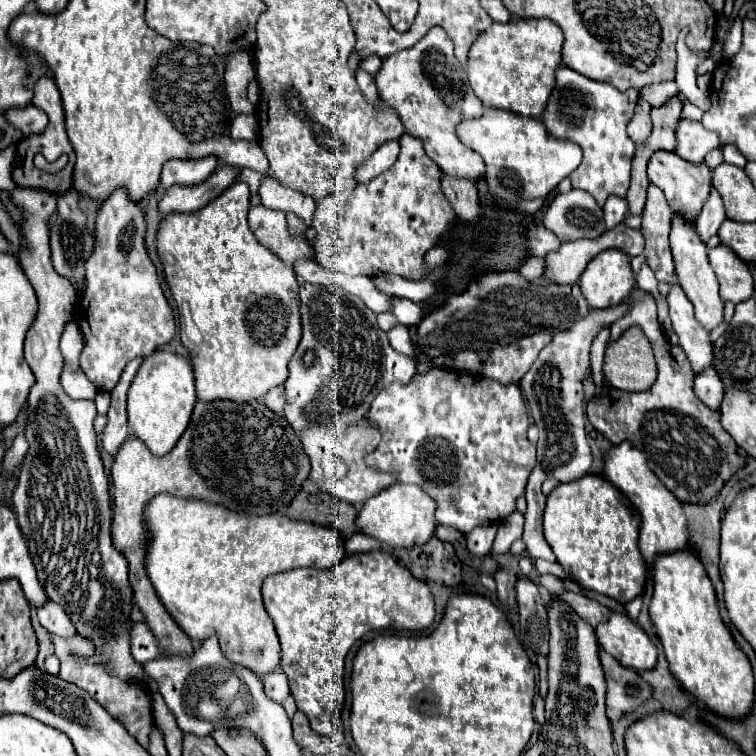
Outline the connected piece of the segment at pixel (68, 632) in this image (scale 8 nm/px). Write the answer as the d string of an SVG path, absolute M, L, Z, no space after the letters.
M45 603L45 607L41 611L37 611L39 623L43 625L45 631L49 631L51 635L59 635L59 637L73 637L75 635L75 625L73 621L67 617L67 613L63 613L63 607L57 603Z

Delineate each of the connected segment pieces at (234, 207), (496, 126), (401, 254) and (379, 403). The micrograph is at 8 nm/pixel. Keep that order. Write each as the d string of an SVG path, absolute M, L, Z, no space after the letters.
M237 181L201 211L171 213L161 219L157 227L155 247L163 265L165 281L178 307L180 337L189 351L199 401L261 399L271 387L285 383L287 363L299 345L299 285L295 271L267 251L267 247L257 243L247 225L247 213L249 185Z
M487 109L483 117L479 119L471 119L467 123L461 123L457 127L457 135L461 139L463 145L467 145L469 149L477 151L487 165L487 185L493 197L505 199L509 203L517 203L521 199L537 199L537 197L547 197L553 189L557 189L557 185L561 183L561 179L569 177L571 171L575 171L575 167L579 167L581 163L581 147L573 141L567 139L555 139L545 127L541 119L531 119L531 117L523 117L523 115L515 115L511 111L503 111L503 109Z
M405 133L399 145L401 153L391 169L369 183L359 183L355 189L337 191L317 201L311 225L321 267L367 277L393 273L409 281L421 281L433 273L433 269L425 267L425 253L455 225L457 215L443 195L441 171L425 155L423 143Z
M433 367L425 375L415 375L415 379L411 379L411 383L407 383L407 385L391 383L371 403L369 421L379 429L381 443L377 445L377 449L373 453L369 453L365 457L367 463L371 467L383 471L383 473L397 475L399 483L415 483L415 485L423 487L437 501L437 523L455 527L461 533L469 533L475 525L479 525L483 521L493 521L493 523L505 521L515 511L515 501L517 501L517 497L521 497L525 493L527 477L531 473L531 467L535 467L535 445L529 443L529 439L527 439L529 417L527 417L525 399L521 395L519 387L517 385L503 385L503 383L499 383L495 379L489 379L489 377L483 377L483 375L471 375L471 373L465 373L465 371L453 371L453 369Z

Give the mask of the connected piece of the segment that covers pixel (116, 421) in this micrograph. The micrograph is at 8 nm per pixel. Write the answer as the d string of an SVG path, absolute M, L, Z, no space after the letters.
M143 357L133 359L125 367L117 387L111 391L111 407L109 407L109 413L107 413L109 421L107 421L107 427L101 435L103 449L111 455L117 453L117 449L121 447L121 443L127 439L127 433L129 433L129 425L127 425L127 389L129 389L129 385L131 385L131 381L133 381L141 363L143 363Z

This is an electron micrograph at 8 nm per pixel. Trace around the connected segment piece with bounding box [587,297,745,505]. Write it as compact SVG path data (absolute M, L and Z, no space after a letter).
M651 297L635 301L627 315L615 321L611 329L623 327L623 319L643 327L649 337L659 367L657 381L651 389L641 393L619 391L605 383L601 397L589 401L587 417L591 425L611 441L611 445L623 441L635 443L635 447L643 451L649 469L681 503L707 505L717 499L723 483L745 467L745 457L739 455L737 443L723 429L719 411L705 407L693 393L695 375L691 375L691 367L687 367L683 349L671 345L661 333L655 301Z

